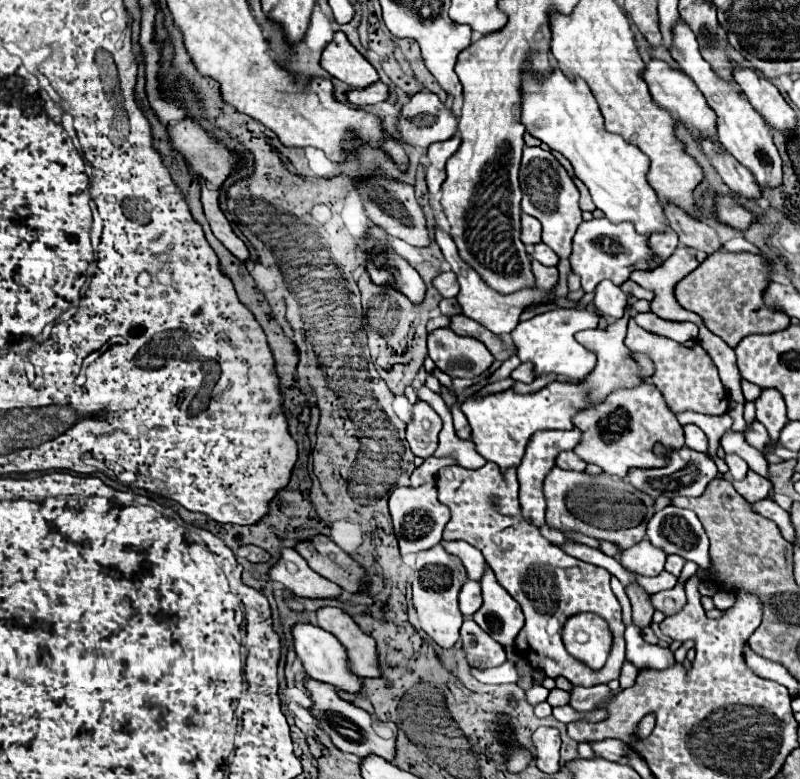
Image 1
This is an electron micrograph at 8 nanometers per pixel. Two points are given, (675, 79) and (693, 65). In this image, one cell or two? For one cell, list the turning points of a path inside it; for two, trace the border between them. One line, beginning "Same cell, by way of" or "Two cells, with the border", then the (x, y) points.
Two cells, with the border (680, 68), (694, 81), (699, 92), (702, 92), (708, 105), (715, 113), (717, 140)

